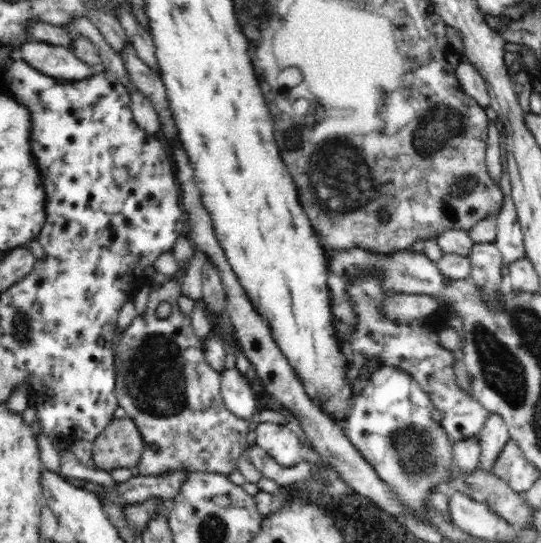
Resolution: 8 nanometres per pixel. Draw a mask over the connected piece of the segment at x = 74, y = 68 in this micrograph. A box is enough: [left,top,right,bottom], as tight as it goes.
[17,40,98,81]

